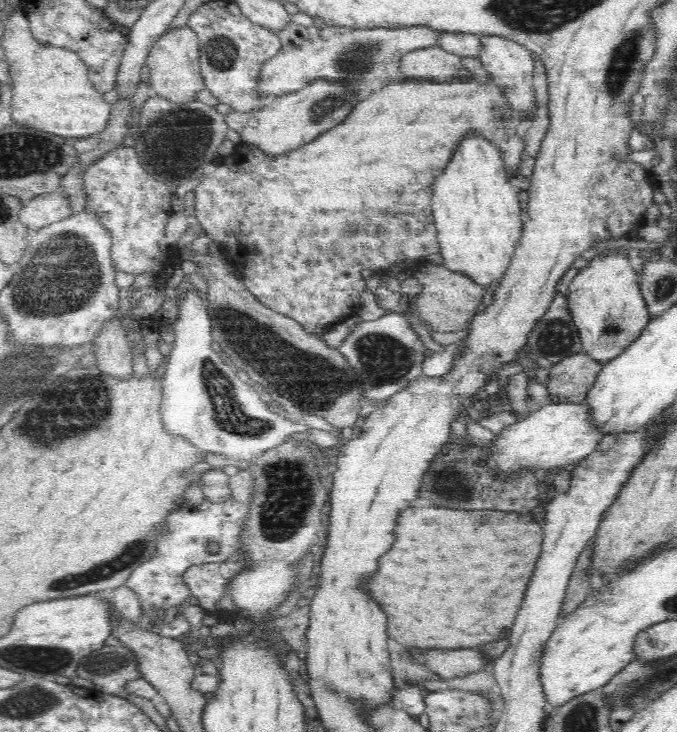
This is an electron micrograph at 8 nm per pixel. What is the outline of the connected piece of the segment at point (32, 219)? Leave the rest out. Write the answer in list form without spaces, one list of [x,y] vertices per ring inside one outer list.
[[[60,188],[52,194],[34,196],[34,200],[24,203],[19,212],[19,219],[29,229],[38,230],[65,219],[71,213],[69,197]]]

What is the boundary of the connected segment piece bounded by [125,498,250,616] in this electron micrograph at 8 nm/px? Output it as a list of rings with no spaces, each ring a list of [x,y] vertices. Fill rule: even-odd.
[[[207,498],[198,506],[189,505],[186,501],[182,508],[173,510],[166,520],[166,532],[158,538],[156,554],[146,562],[139,564],[126,579],[125,586],[135,592],[139,598],[142,611],[153,616],[155,610],[180,608],[193,600],[191,590],[184,582],[183,575],[188,568],[204,563],[221,563],[232,556],[242,546],[242,532],[250,516],[248,503],[234,498],[226,502],[210,502]],[[210,543],[218,543],[218,552],[209,552]]]

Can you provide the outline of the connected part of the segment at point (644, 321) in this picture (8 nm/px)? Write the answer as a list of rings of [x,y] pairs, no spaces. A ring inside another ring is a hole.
[[[624,249],[589,254],[590,264],[572,279],[565,295],[583,352],[605,364],[621,355],[641,334],[651,318],[641,293],[638,276]]]

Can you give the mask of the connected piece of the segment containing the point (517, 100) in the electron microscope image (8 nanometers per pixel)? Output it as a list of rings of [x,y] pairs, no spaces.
[[[481,35],[479,39],[481,42],[479,59],[483,63],[485,74],[491,77],[491,82],[500,87],[504,86],[502,90],[506,92],[504,100],[512,109],[532,111],[533,116],[537,107],[532,88],[532,72],[534,72],[532,53],[524,45],[502,36]]]

